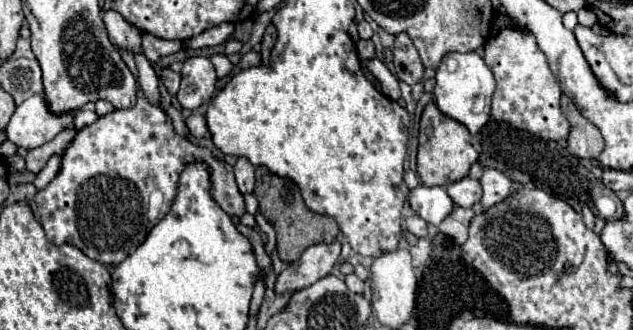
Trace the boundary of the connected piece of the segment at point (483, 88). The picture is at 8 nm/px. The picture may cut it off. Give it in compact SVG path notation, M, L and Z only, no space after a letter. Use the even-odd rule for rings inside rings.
M446 53L434 79L434 101L438 109L450 119L466 125L472 135L480 133L490 119L490 105L496 89L496 79L484 59L478 53Z

